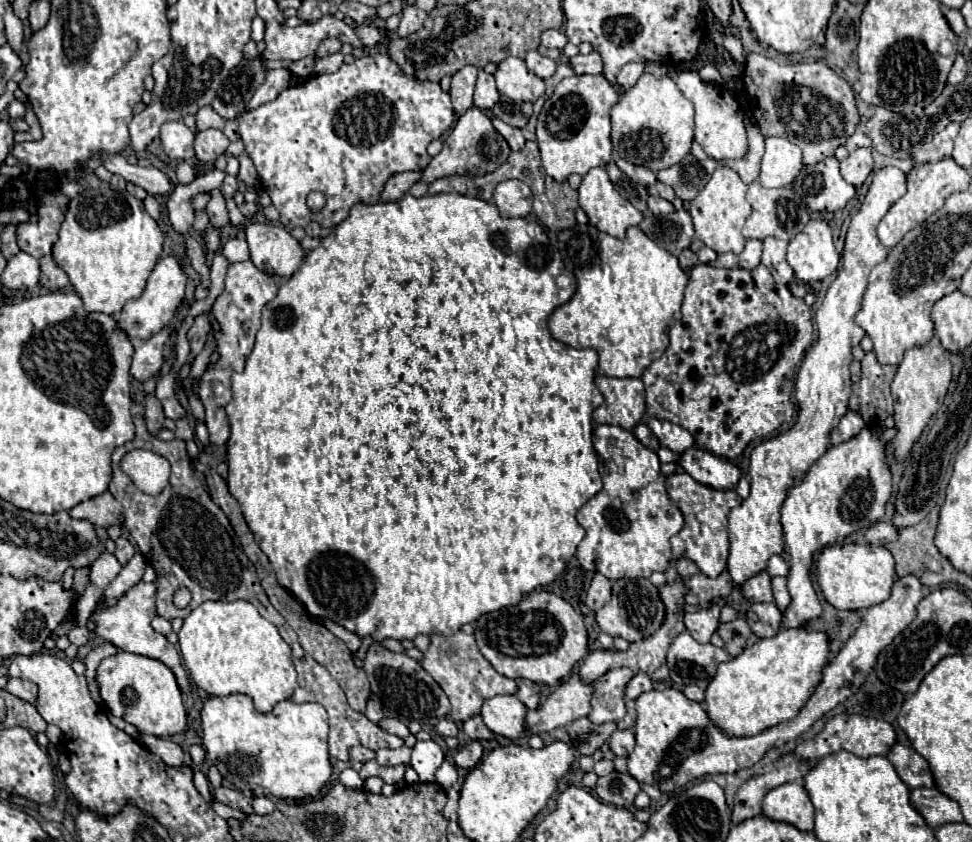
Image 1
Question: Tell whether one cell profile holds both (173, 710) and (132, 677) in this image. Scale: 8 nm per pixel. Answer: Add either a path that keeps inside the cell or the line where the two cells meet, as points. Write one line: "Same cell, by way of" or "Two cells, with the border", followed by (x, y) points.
Same cell, by way of (150, 698)

